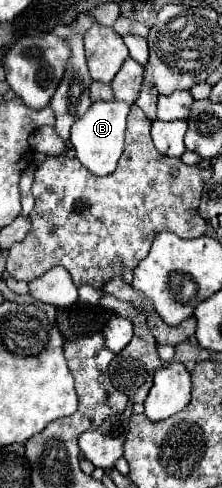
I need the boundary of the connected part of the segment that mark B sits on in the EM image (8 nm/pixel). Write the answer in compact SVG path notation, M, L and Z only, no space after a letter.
M97 101L93 103L87 113L75 121L71 127L71 145L77 151L77 159L81 165L91 171L93 175L109 175L123 153L123 141L125 141L125 119L129 113L129 103L125 101Z

